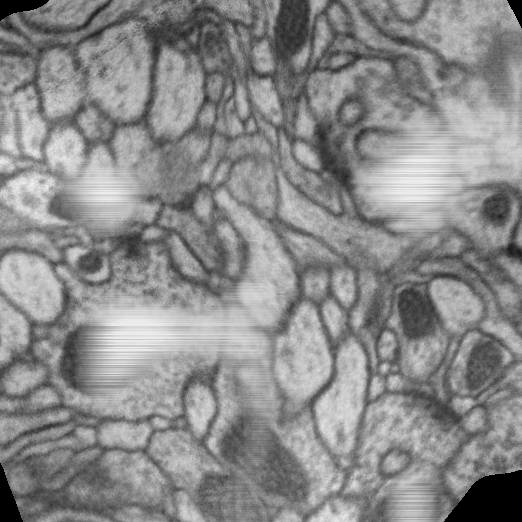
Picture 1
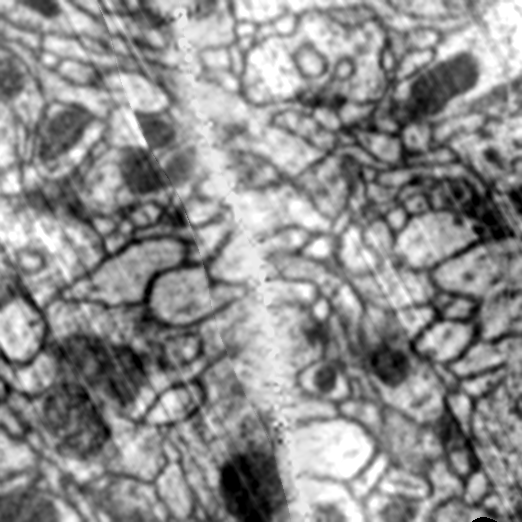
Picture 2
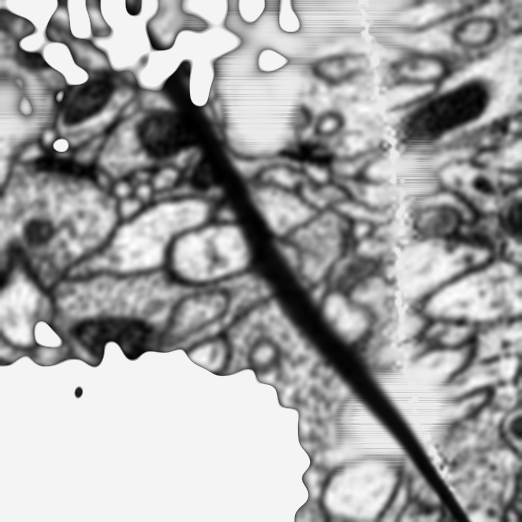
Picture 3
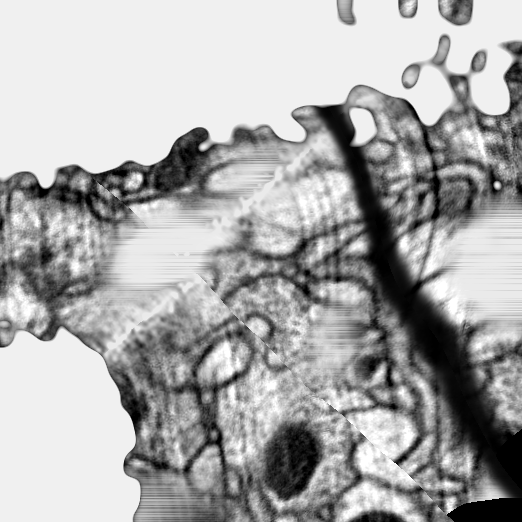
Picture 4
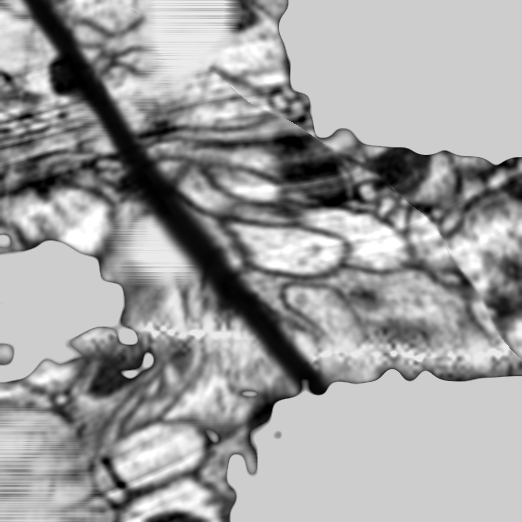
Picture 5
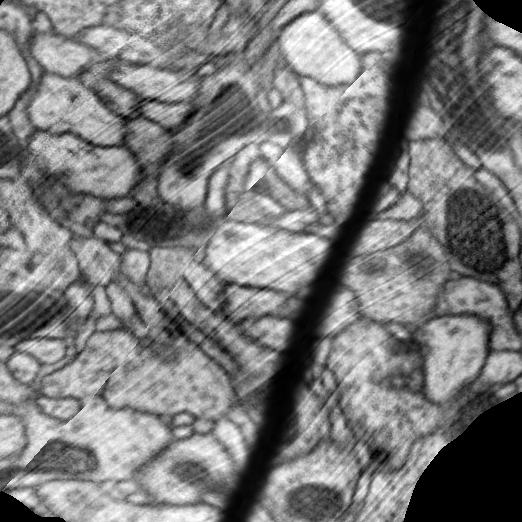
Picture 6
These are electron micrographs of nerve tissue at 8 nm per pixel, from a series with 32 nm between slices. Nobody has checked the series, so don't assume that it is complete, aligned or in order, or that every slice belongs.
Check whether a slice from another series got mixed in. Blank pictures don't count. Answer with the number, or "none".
none

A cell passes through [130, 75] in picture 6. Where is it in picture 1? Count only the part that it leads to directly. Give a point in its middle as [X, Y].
[65, 156]

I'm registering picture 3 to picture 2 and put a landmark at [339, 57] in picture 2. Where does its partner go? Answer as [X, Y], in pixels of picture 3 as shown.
[324, 107]

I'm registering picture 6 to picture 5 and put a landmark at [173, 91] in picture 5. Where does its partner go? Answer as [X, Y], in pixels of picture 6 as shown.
[144, 365]

